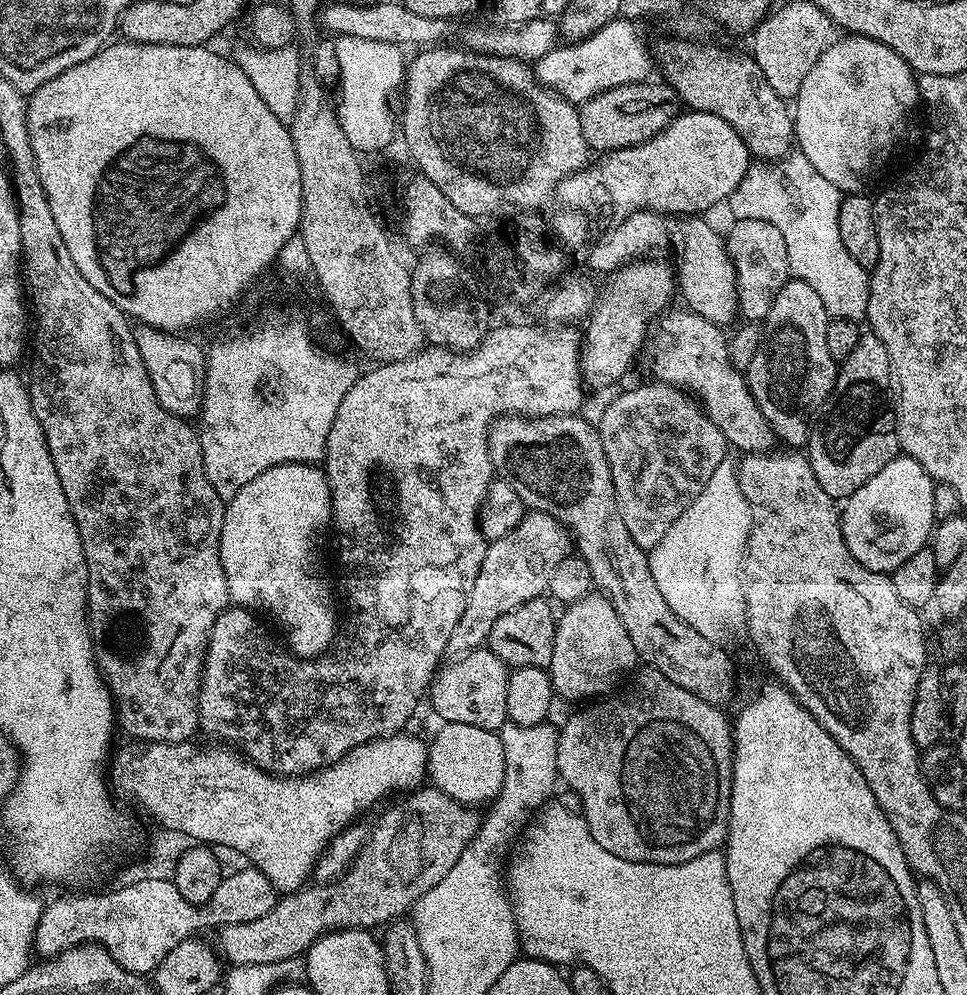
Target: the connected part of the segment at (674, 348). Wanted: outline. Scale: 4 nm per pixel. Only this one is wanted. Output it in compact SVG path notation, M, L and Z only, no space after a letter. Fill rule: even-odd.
M687 310L672 311L665 311L659 317L658 328L660 324L661 332L657 334L656 341L654 341L655 336L651 341L651 344L653 343L652 372L656 375L653 377L661 384L669 384L672 388L687 390L693 397L698 398L704 413L711 418L714 426L718 426L718 430L722 430L729 445L735 451L737 448L737 453L773 451L778 444L776 435L772 427L766 422L762 410L758 410L758 402L754 402L752 392L748 389L745 373L731 364L725 329L693 312Z

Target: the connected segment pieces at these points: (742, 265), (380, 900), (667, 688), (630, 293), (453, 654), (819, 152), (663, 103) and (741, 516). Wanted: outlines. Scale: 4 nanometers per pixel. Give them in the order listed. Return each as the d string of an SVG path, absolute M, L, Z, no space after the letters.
M737 220L726 235L726 247L736 275L736 306L745 321L763 321L778 290L790 279L786 241L775 226L761 220Z
M424 786L413 791L402 804L396 804L376 824L376 829L367 833L367 840L353 861L351 868L331 883L321 883L316 888L305 886L299 892L289 892L277 899L273 909L262 918L236 925L226 925L219 929L218 952L229 965L278 963L303 957L310 945L327 932L338 932L342 928L362 928L376 930L376 927L396 922L407 913L450 870L454 862L462 858L469 842L480 829L481 817L475 816L467 804L452 800L433 786Z
M645 667L643 671L640 673L637 671L631 677L633 680L629 688L621 687L615 694L609 695L607 698L597 699L584 706L589 706L589 708L584 708L581 712L576 710L571 713L569 722L564 728L559 729L556 737L556 745L558 746L556 770L559 779L563 783L565 780L576 791L576 796L580 799L581 806L584 807L582 809L584 821L588 823L588 829L594 842L598 842L598 846L602 846L602 850L610 850L610 854L635 864L681 864L682 862L690 862L707 852L715 852L727 841L726 774L731 773L734 759L733 725L730 723L729 717L727 720L720 713L723 711L717 705L702 702L702 698L690 694L690 690L682 690L682 686L674 686L674 682L670 682L670 678L658 674L658 670Z
M657 258L634 260L630 264L622 264L620 268L607 277L605 286L594 300L594 307L587 317L588 329L583 329L582 343L580 345L580 377L584 379L585 389L612 388L628 372L628 367L636 360L640 347L649 339L648 327L653 327L654 321L669 307L674 300L674 293L678 285L671 263L663 264Z
M529 511L522 522L514 526L514 530L491 541L482 558L482 570L478 570L478 578L474 580L474 590L466 610L462 610L462 618L458 618L454 634L450 634L445 657L449 661L461 660L476 649L485 647L494 622L498 622L502 614L526 602L541 599L548 591L548 583L558 562L562 562L569 554L569 529L545 512Z
M844 34L841 37L841 40L833 39L818 62L814 62L814 70L806 74L806 82L802 82L802 90L794 98L795 143L810 166L822 178L834 182L841 193L860 194L872 176L872 168L882 167L891 158L922 101L917 73L890 46L865 36Z
M667 82L614 86L579 105L582 138L596 154L607 154L630 146L638 146L657 136L682 111L678 94Z
M725 458L698 498L666 530L666 538L651 549L648 561L666 598L666 606L678 614L702 638L723 645L735 632L743 633L748 623L744 601L744 551L752 529L752 507L746 502L736 477L737 465Z

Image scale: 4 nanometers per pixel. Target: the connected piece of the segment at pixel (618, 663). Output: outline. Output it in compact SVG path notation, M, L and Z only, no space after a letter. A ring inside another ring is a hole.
M596 592L569 605L563 612L557 621L554 652L548 667L555 695L576 702L594 700L611 693L638 662L626 626L623 626L608 598Z

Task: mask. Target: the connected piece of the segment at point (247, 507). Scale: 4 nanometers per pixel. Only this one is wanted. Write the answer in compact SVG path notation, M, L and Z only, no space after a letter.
M280 464L278 467L263 472L258 478L248 482L238 494L232 496L227 501L224 509L222 534L220 535L220 557L222 558L222 566L226 574L226 586L228 587L231 603L241 608L255 610L260 614L265 612L266 615L273 616L280 623L281 630L284 631L285 638L283 637L283 639L286 641L288 651L292 655L301 658L315 658L325 655L333 647L334 641L337 639L336 608L332 605L332 588L326 581L316 580L316 543L320 540L320 531L326 526L329 527L331 519L332 491L328 485L325 469L310 464Z

